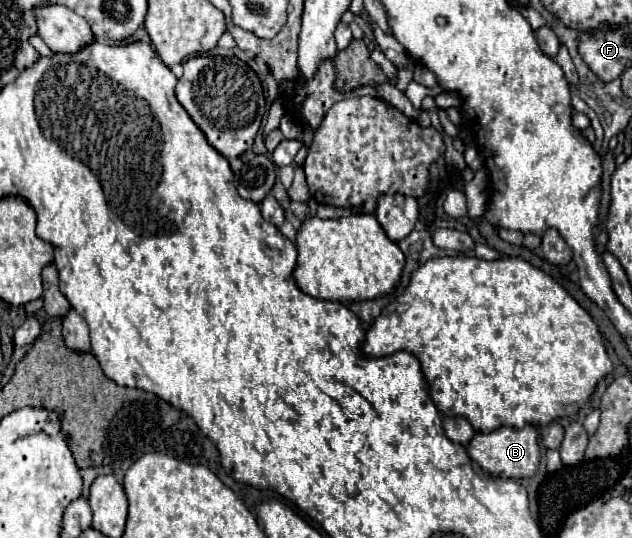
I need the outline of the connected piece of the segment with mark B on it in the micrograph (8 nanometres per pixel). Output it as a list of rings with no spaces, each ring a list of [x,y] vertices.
[[[525,425],[521,429],[515,427],[501,427],[491,433],[475,433],[471,443],[467,445],[469,457],[487,473],[509,477],[509,479],[525,479],[533,477],[539,465],[539,443],[537,443],[537,431],[533,425]]]

